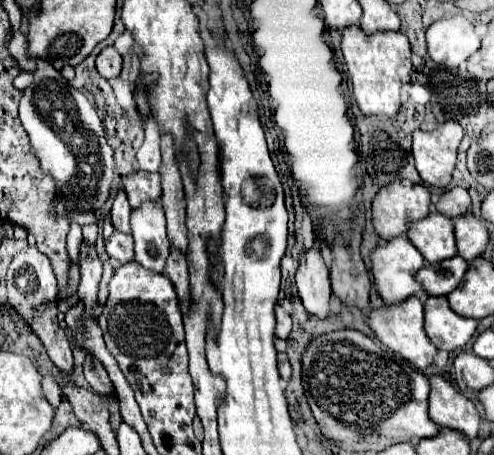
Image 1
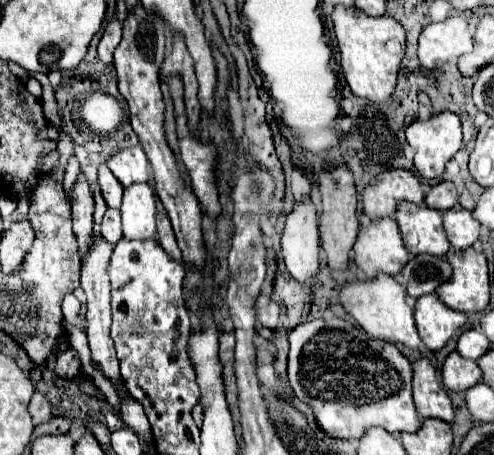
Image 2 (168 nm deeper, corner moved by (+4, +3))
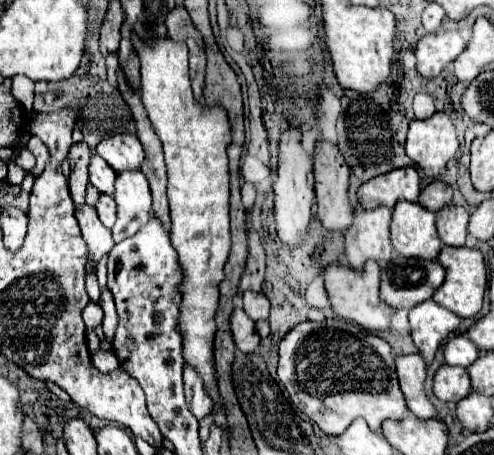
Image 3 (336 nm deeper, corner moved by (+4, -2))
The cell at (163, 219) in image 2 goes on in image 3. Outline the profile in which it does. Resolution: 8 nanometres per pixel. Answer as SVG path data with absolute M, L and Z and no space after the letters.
M116 69L118 75L118 91L122 93L124 101L128 103L134 123L136 123L136 135L144 147L144 163L142 163L142 173L146 175L150 189L152 189L152 197L154 197L154 215L164 223L164 227L170 227L170 211L168 211L168 197L166 197L166 165L164 165L164 153L162 153L162 145L148 121L146 109L140 101L140 95L134 93L134 89L130 89L130 85L126 85L126 77L122 77L122 69Z

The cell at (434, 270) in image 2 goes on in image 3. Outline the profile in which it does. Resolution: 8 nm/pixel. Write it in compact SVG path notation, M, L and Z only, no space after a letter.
M394 255L386 269L382 269L382 281L380 281L380 297L386 301L386 305L394 309L412 309L418 303L430 299L438 285L444 281L444 269L438 265L438 261L426 261L418 257L400 257Z

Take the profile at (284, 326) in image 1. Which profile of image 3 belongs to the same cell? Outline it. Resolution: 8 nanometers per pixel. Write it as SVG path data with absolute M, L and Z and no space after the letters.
M244 291L244 311L250 319L260 321L260 319L268 319L270 313L270 301L262 295L262 293L254 293L254 291Z

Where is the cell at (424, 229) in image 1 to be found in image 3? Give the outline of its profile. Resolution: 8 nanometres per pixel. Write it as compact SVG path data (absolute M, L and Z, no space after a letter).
M398 201L390 223L394 251L404 257L436 259L442 249L442 241L436 233L434 219L434 213L422 209L418 203Z

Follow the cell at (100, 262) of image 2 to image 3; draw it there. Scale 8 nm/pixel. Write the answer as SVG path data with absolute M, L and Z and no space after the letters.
M82 205L82 209L76 207L74 217L78 219L82 237L86 239L86 243L90 247L90 259L100 261L102 255L106 255L114 247L110 231L102 225L102 221L98 219L96 209L92 205Z

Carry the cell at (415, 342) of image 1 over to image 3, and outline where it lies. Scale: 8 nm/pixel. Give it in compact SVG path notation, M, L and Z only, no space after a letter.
M366 261L362 273L356 273L354 269L340 263L330 263L324 269L324 289L328 293L332 311L338 317L358 323L368 331L386 331L390 325L390 317L394 313L394 307L388 307L386 303L380 301L378 287L380 287L380 267L376 261Z

